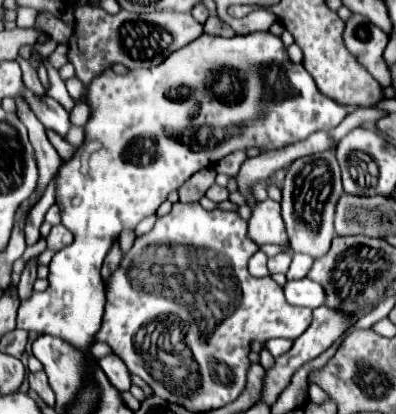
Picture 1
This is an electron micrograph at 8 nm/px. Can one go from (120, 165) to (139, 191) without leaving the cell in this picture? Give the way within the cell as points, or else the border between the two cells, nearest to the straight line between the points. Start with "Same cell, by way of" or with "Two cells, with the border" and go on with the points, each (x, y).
Same cell, by way of (133, 185)

